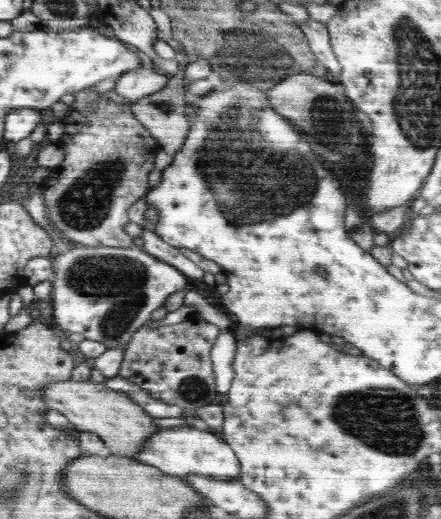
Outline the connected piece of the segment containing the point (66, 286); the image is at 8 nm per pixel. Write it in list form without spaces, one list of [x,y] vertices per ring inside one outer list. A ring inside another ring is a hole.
[[[82,245],[67,246],[66,251],[58,253],[52,263],[46,257],[29,259],[23,271],[23,277],[29,285],[35,286],[42,279],[52,281],[52,303],[54,327],[60,327],[65,333],[81,333],[84,339],[91,339],[116,348],[120,344],[128,345],[136,330],[150,323],[152,311],[160,309],[169,295],[182,291],[188,285],[187,277],[172,265],[136,247],[88,247]]]

